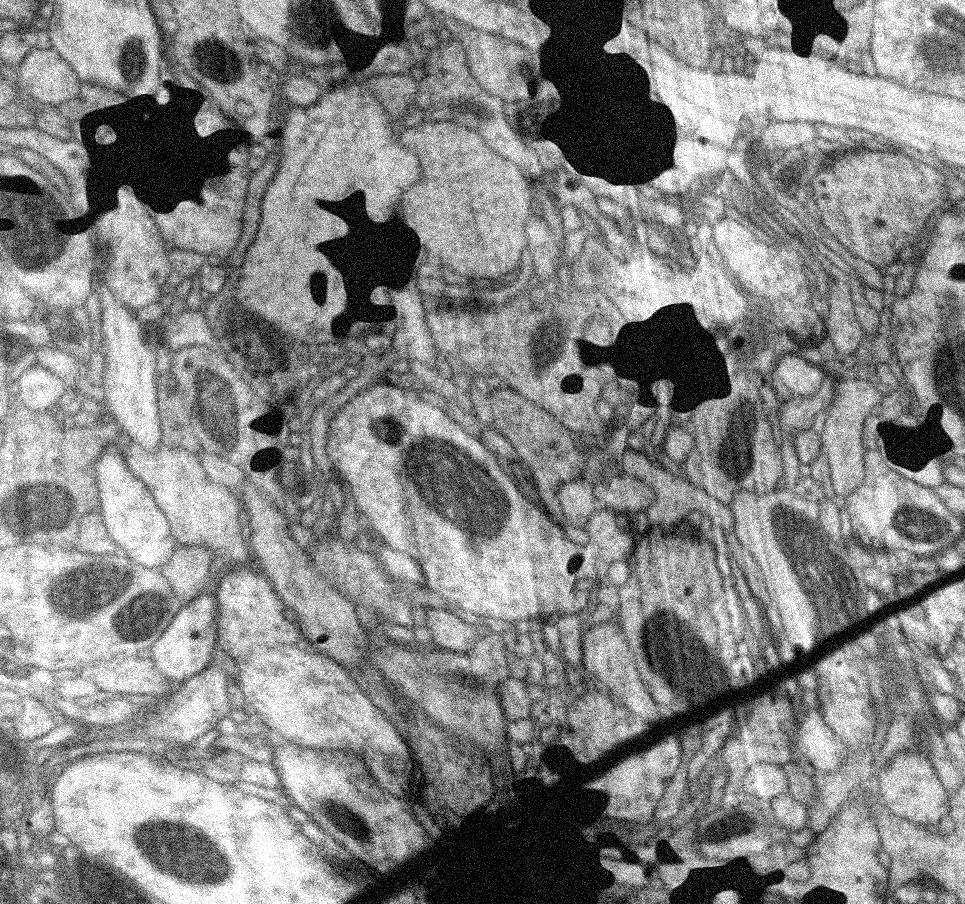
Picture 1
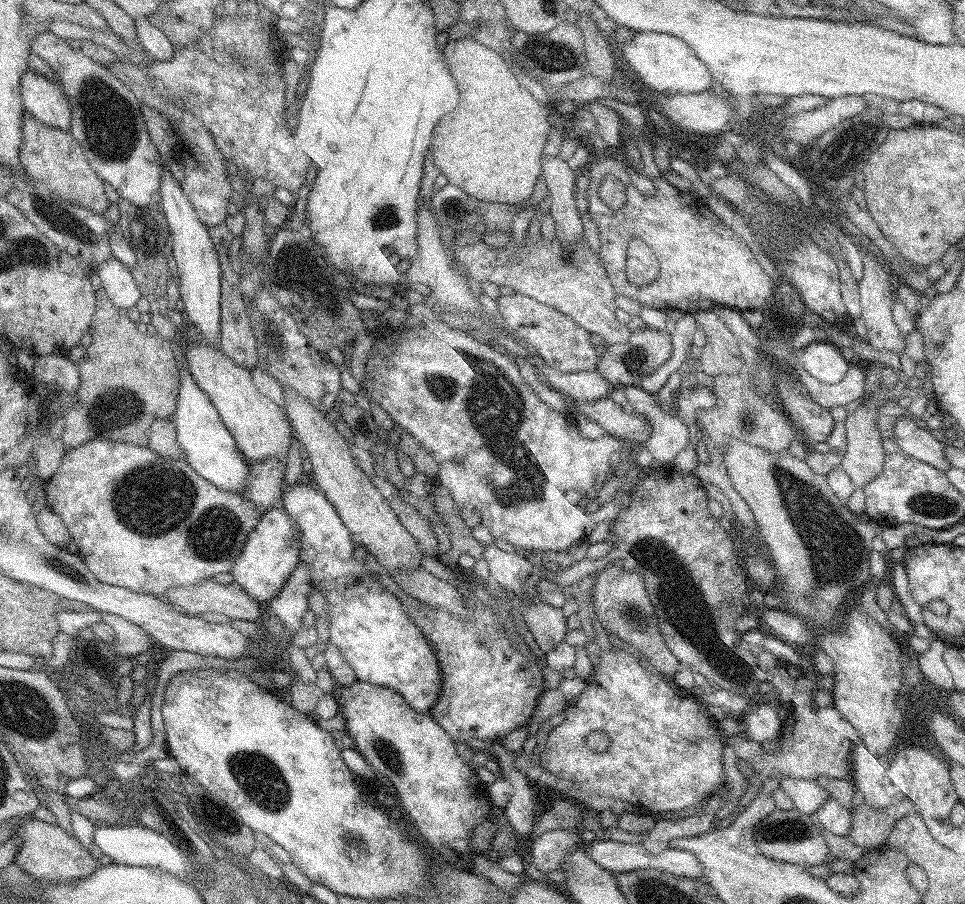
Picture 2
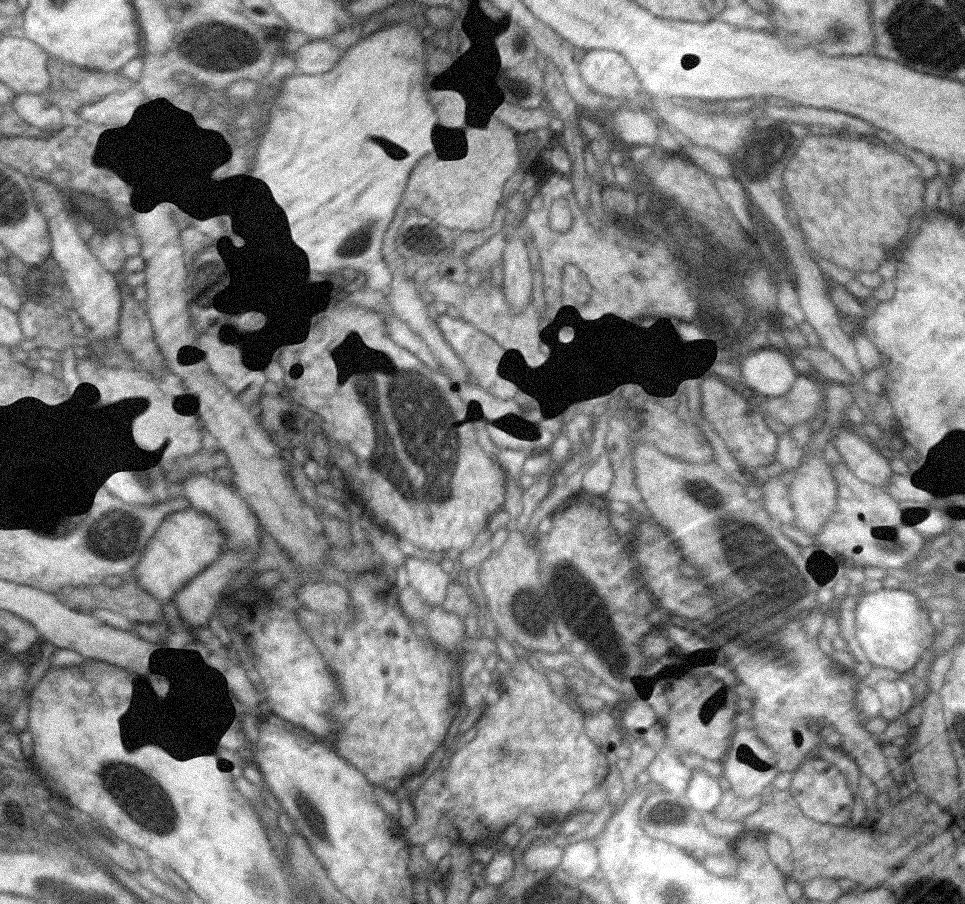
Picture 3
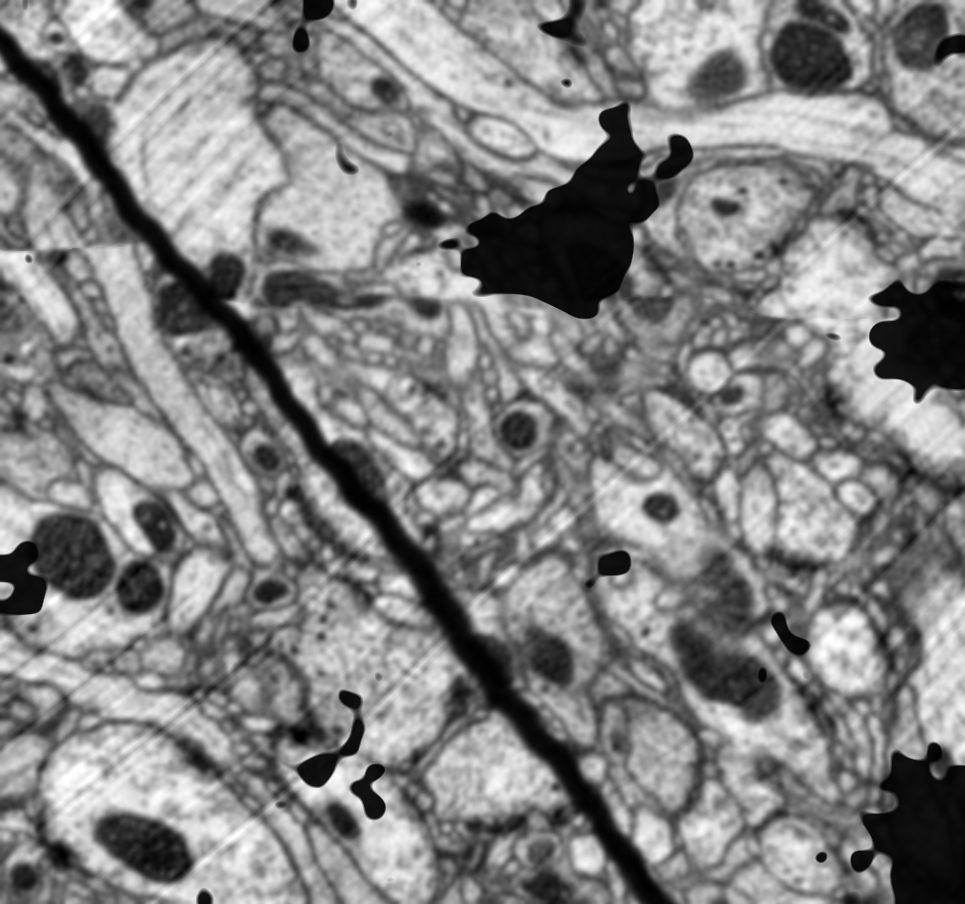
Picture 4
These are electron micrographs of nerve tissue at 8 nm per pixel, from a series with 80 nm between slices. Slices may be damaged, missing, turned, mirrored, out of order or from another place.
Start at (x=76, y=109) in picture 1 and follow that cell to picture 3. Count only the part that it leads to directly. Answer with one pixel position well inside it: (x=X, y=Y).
(x=71, y=86)

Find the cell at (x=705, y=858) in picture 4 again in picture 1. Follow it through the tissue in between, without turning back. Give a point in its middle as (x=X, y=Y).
(x=825, y=752)

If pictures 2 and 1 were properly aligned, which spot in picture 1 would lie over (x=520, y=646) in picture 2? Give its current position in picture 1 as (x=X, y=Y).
(x=480, y=719)

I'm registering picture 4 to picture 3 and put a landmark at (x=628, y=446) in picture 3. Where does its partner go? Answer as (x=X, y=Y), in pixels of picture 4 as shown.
(x=590, y=482)

